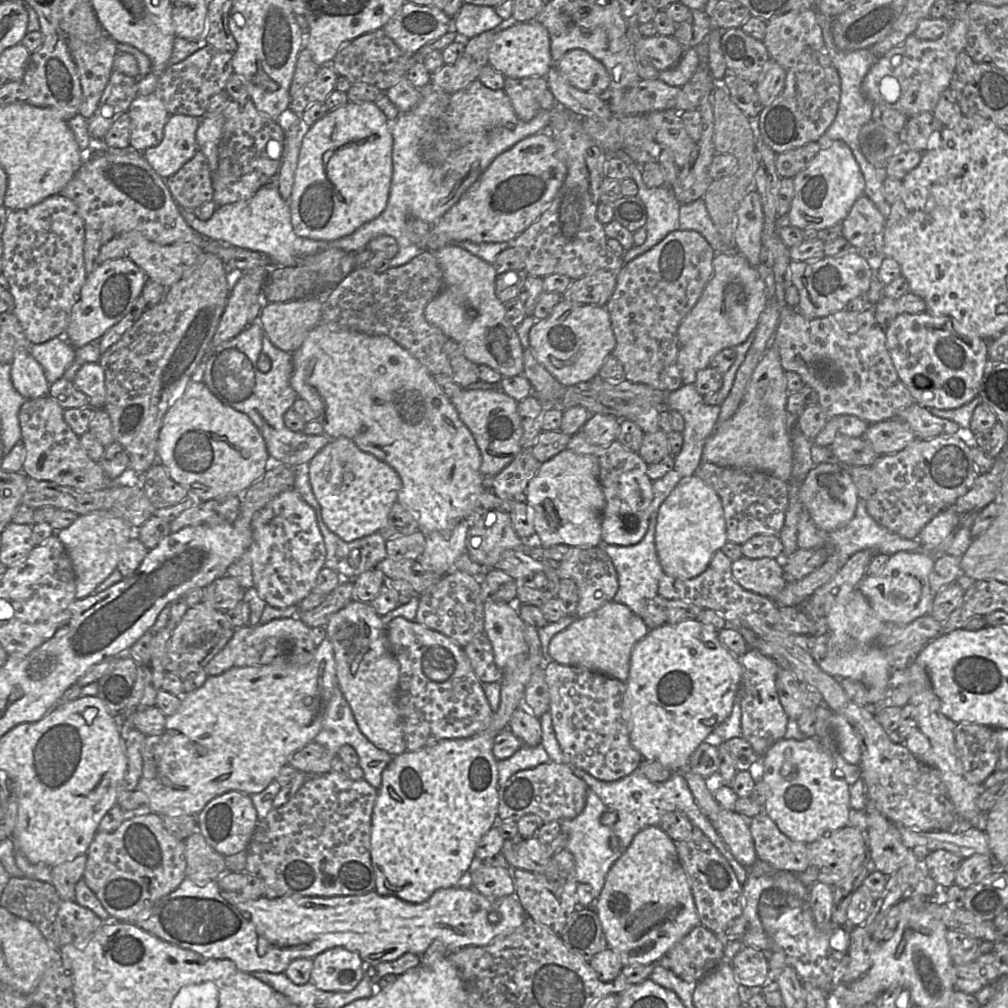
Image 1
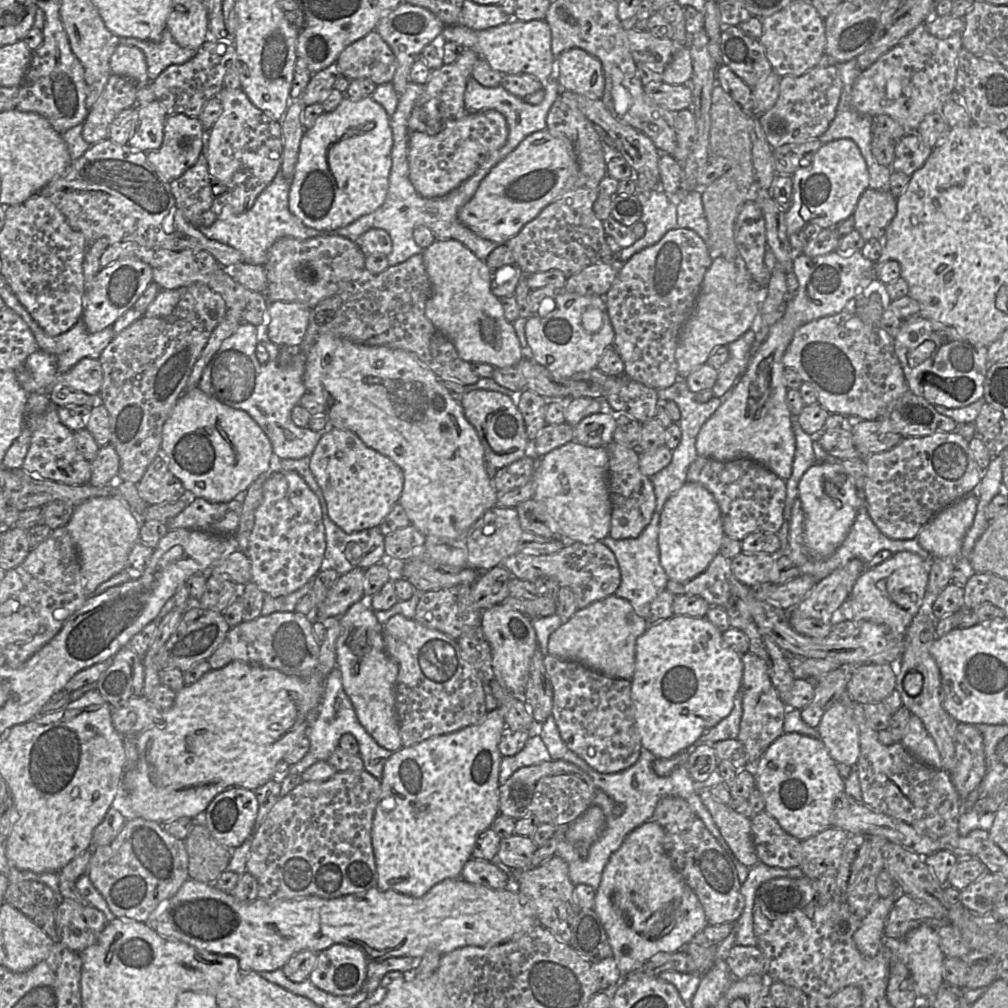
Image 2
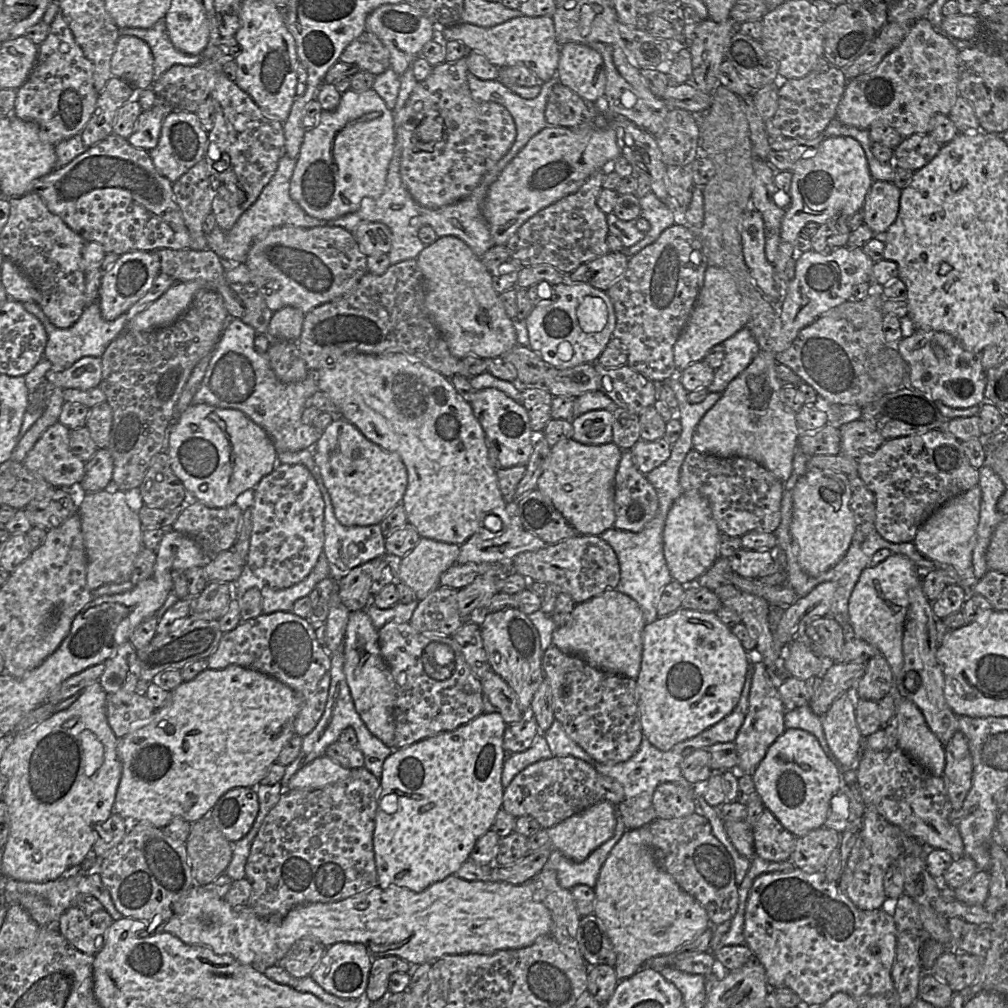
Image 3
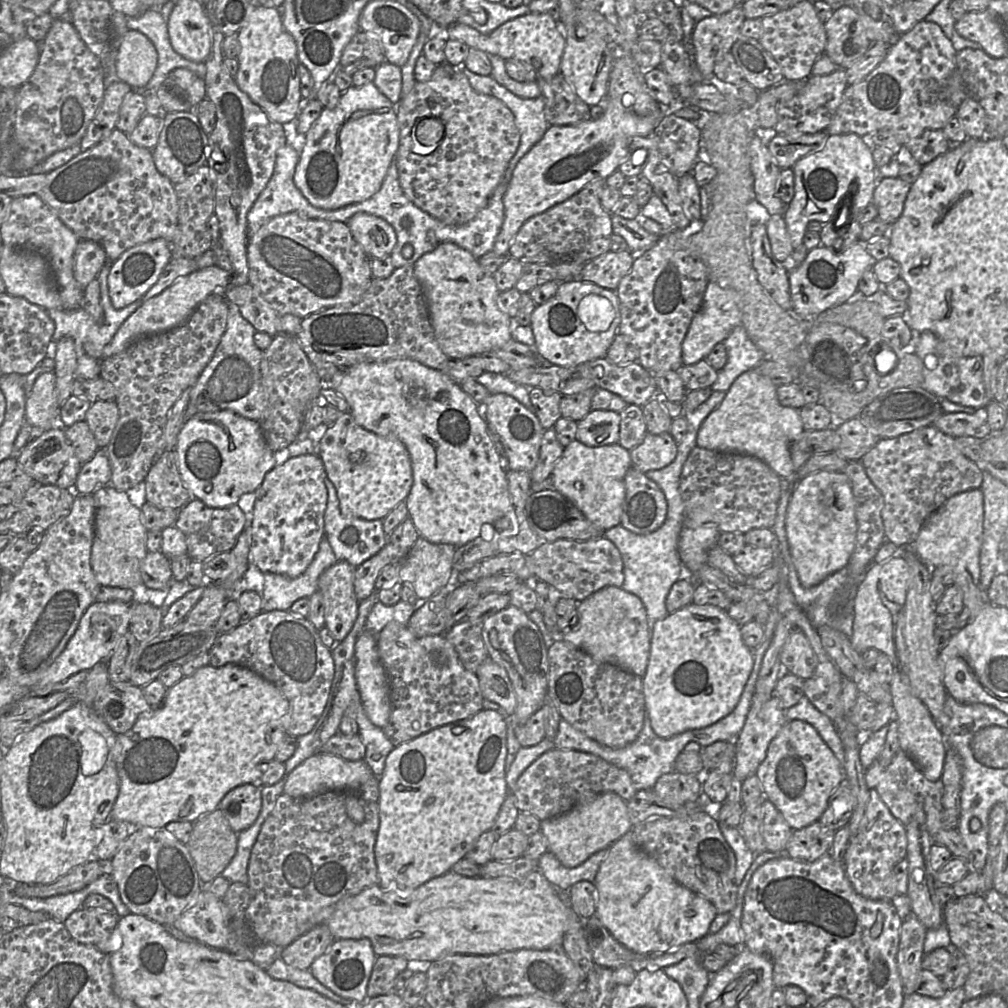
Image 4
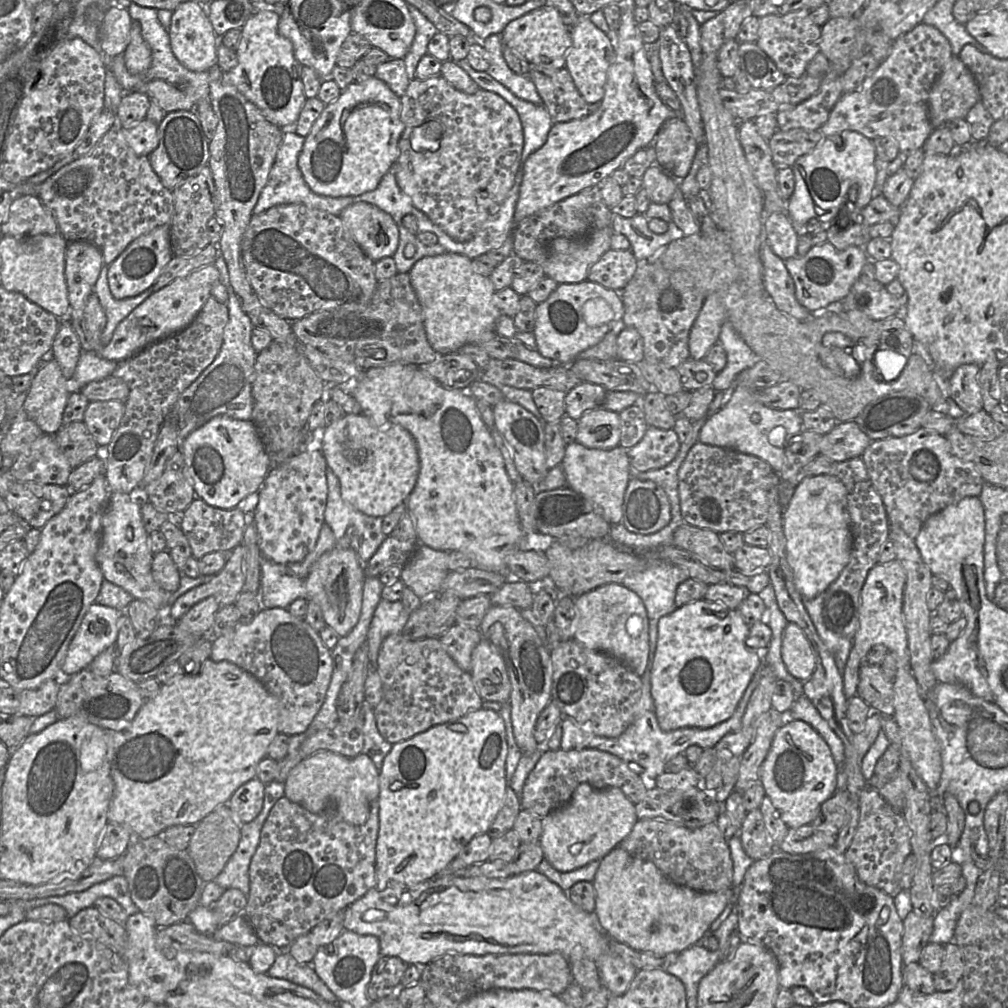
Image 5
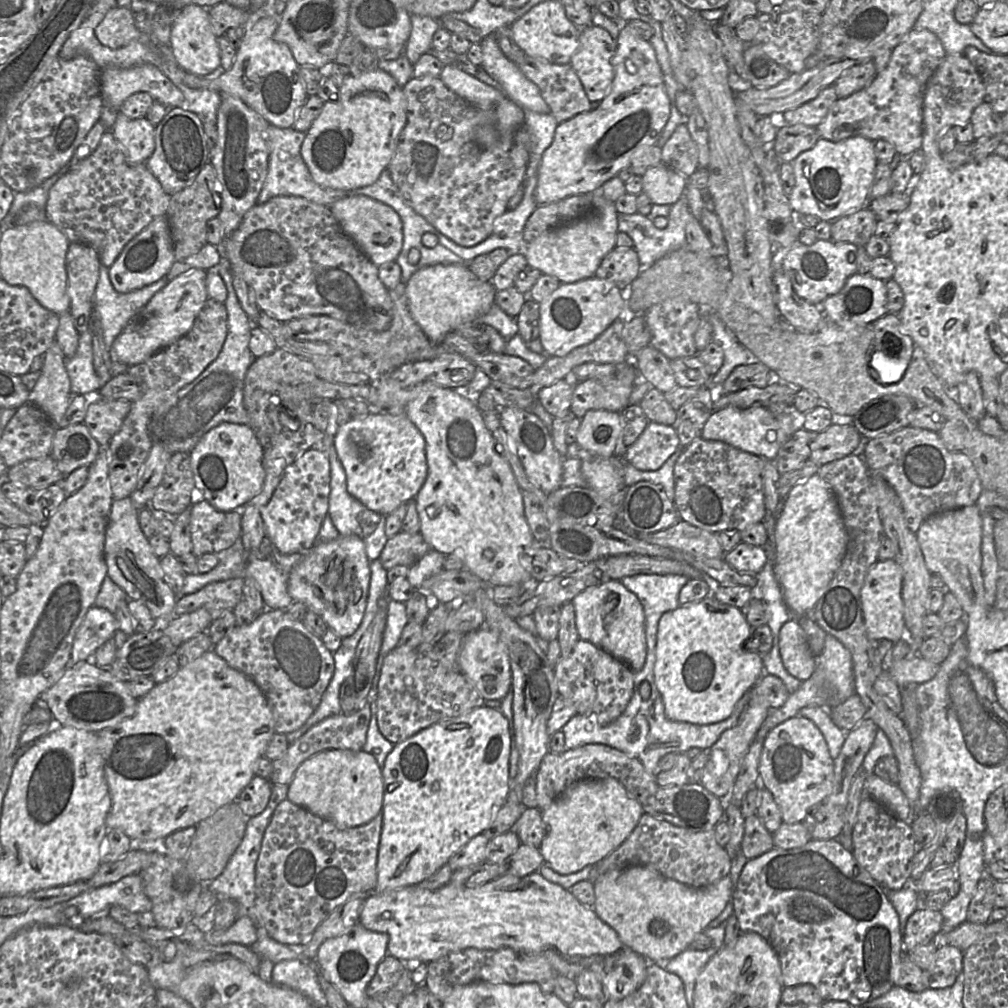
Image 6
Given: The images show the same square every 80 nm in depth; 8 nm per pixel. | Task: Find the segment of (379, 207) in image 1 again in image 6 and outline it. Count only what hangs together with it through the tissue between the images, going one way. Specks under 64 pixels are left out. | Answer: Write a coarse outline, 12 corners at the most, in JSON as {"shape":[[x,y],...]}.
{"shape":[[345,77],[301,146],[322,187],[372,185],[407,123],[402,87]]}

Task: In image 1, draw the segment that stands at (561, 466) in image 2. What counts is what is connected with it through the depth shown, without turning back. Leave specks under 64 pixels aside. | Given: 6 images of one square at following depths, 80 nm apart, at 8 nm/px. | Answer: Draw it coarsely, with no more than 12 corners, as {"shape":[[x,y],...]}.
{"shape":[[563,449],[525,494],[542,547],[600,546],[593,455]]}

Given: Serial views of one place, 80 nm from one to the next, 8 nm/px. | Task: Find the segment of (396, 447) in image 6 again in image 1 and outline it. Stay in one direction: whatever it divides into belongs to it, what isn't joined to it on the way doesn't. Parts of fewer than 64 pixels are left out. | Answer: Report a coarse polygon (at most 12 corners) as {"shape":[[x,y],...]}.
{"shape":[[344,436],[308,463],[344,542],[386,524],[401,480]]}

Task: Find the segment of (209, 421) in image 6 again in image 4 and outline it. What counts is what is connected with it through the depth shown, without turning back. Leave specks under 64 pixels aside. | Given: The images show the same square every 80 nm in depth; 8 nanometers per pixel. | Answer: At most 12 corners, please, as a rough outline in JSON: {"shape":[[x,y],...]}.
{"shape":[[228,302],[226,330],[190,389],[184,422],[267,408],[256,329]]}

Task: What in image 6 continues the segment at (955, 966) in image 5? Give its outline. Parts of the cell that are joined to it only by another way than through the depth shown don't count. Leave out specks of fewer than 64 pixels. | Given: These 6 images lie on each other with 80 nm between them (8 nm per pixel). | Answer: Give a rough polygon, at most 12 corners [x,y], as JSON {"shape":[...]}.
{"shape":[[940,946],[928,988],[952,986],[962,970],[963,952]]}

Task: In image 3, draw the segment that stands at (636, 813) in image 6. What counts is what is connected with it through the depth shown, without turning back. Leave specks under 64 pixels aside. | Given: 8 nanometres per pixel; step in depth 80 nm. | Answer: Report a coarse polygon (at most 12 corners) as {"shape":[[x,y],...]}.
{"shape":[[598,802],[547,829],[553,850],[584,861],[613,836],[616,806]]}

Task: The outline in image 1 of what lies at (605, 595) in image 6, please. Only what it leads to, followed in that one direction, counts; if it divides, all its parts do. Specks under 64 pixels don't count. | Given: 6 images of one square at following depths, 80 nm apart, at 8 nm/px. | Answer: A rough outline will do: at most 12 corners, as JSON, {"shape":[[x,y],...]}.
{"shape":[[611,600],[555,634],[549,657],[626,682],[649,630]]}

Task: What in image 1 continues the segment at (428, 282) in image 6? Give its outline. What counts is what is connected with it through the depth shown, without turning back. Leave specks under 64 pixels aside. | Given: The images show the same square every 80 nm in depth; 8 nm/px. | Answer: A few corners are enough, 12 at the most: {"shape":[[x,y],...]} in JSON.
{"shape":[[454,244],[434,252],[443,289],[424,318],[465,357],[523,373],[493,265]]}

